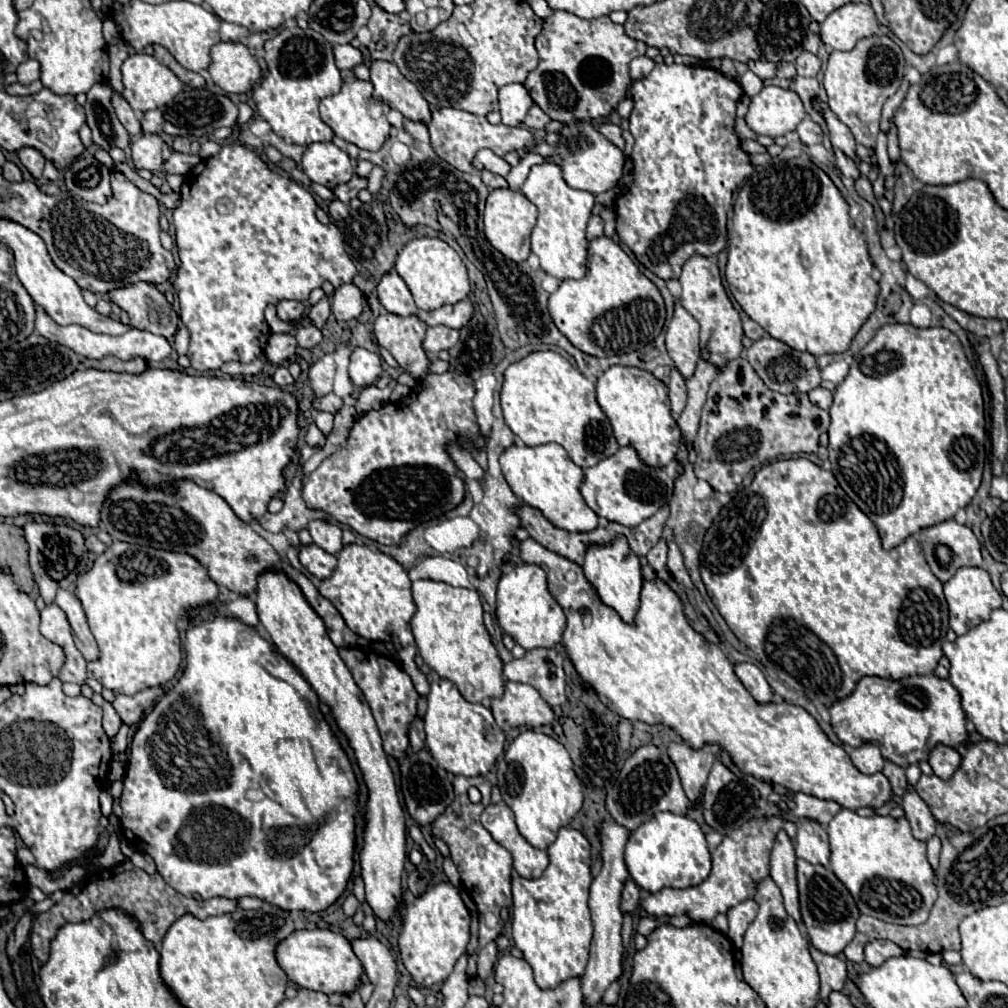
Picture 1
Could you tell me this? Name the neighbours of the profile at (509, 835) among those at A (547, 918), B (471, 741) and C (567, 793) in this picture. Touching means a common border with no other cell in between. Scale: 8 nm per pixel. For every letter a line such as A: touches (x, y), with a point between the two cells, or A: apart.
A: touches (539, 874)
B: apart
C: touches (518, 829)

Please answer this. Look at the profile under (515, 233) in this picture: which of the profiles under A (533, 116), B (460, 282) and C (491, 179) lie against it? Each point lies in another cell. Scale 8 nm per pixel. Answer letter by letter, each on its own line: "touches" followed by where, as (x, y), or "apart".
A: apart
B: apart
C: touches (499, 187)

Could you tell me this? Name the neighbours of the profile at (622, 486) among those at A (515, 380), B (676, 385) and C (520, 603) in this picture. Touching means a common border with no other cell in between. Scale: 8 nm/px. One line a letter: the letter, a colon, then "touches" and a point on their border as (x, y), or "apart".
A: touches (602, 459)
B: apart
C: apart

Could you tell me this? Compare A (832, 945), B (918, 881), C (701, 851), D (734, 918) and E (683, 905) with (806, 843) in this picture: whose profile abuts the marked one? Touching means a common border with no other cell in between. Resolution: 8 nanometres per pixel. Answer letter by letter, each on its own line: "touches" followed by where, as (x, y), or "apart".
A: touches (812, 863)
B: touches (829, 845)
C: apart
D: apart
E: touches (796, 831)

